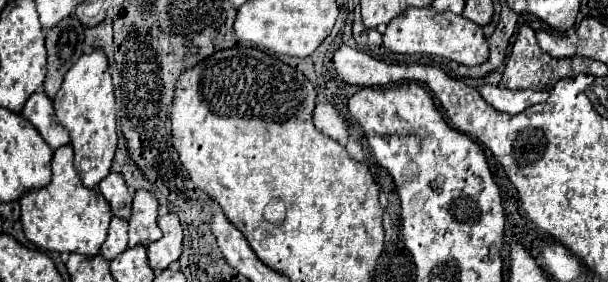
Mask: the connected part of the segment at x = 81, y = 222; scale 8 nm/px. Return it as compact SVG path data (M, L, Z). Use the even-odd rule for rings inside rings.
M60 146L54 150L52 158L52 180L42 190L28 190L20 198L22 206L22 228L26 238L36 244L40 250L50 252L78 252L84 256L98 254L102 242L108 234L110 224L110 204L98 190L86 188L80 180L80 174L74 168L72 146Z

